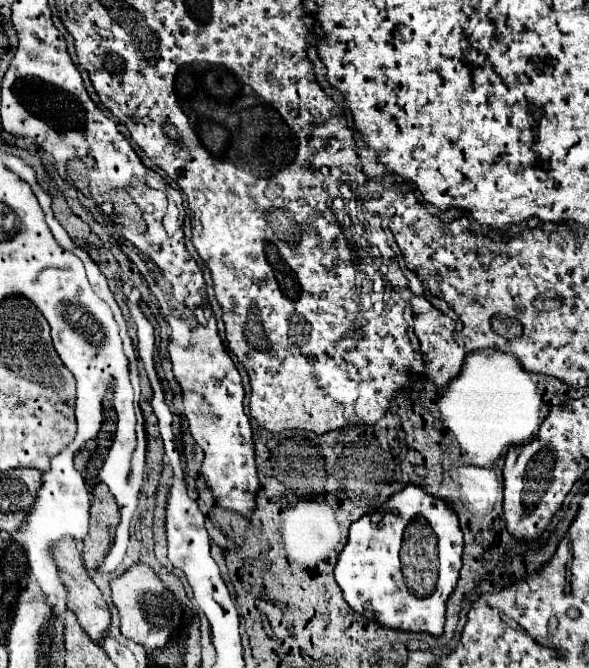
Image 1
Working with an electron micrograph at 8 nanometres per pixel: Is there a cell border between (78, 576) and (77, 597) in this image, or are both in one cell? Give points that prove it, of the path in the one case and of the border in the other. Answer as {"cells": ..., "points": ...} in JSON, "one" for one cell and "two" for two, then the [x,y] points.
{"cells":"one","points":[[76,587]]}

